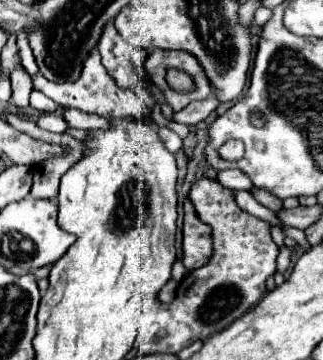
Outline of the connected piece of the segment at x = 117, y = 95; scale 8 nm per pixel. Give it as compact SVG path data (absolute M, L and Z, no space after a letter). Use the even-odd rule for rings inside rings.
M26 30L16 34L16 44L19 48L20 63L31 75L34 88L41 91L47 97L51 97L53 101L57 101L59 105L75 107L75 109L81 109L81 111L85 111L85 113L97 113L97 115L109 117L109 119L134 120L142 118L151 126L156 126L151 119L151 111L147 106L147 104L149 104L148 99L146 97L139 97L139 95L133 93L133 91L125 91L125 89L119 89L119 87L117 87L114 79L109 76L107 71L105 71L105 67L101 65L101 53L99 53L99 49L93 49L91 55L83 61L83 71L81 71L81 77L79 77L77 81L54 83L45 79L43 75L39 73L33 52L29 46Z

